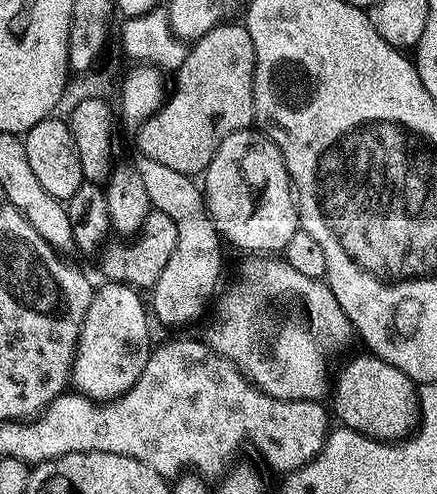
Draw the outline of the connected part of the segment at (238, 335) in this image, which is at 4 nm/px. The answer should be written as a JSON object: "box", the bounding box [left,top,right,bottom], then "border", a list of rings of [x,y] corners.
{"box":[206,256,354,402],"border":[[[248,256],[244,263],[240,266],[240,275],[237,276],[236,282],[232,282],[228,286],[228,291],[225,292],[224,295],[217,297],[215,299],[216,302],[216,319],[213,320],[212,323],[208,326],[208,338],[206,337],[206,345],[214,351],[216,354],[220,354],[225,358],[227,362],[232,362],[236,365],[236,369],[240,371],[241,374],[244,375],[245,378],[248,379],[252,385],[257,386],[259,390],[262,391],[263,394],[269,394],[270,396],[274,396],[278,400],[290,400],[291,402],[318,402],[321,401],[325,396],[324,393],[329,393],[330,390],[330,374],[328,378],[328,369],[332,366],[332,361],[335,360],[336,357],[339,356],[340,353],[343,352],[344,349],[347,348],[348,345],[351,344],[352,338],[354,340],[354,331],[352,325],[350,324],[350,320],[346,316],[346,312],[342,312],[342,308],[338,304],[338,300],[334,300],[334,292],[330,292],[330,288],[328,287],[327,281],[321,280],[319,278],[311,278],[310,276],[301,276],[295,268],[290,268],[290,264],[286,261],[281,260],[279,257],[276,256]]]}

